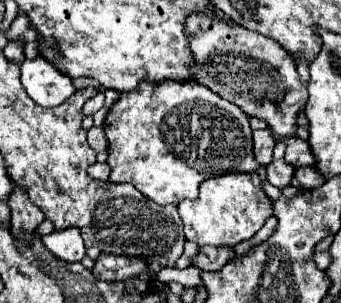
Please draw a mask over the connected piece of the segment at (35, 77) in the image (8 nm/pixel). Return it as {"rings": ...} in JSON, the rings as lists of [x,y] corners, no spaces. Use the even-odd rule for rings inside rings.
{"rings":[[[43,56],[21,64],[21,84],[29,98],[45,108],[63,104],[75,92],[73,80],[63,76],[49,60],[43,60]]]}

